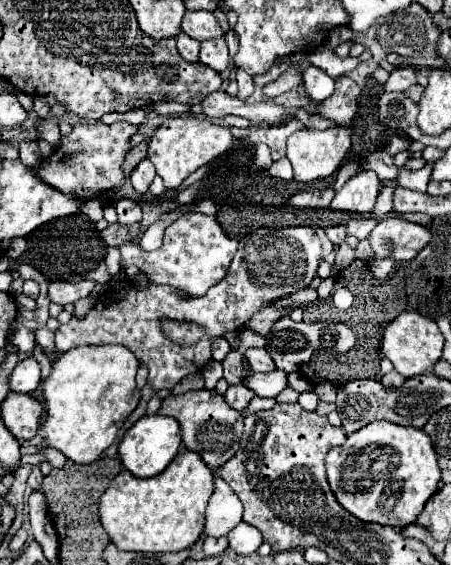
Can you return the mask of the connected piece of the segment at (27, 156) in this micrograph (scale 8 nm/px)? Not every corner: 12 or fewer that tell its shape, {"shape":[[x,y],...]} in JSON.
{"shape":[[37,140],[19,144],[19,158],[27,166],[41,162]]}

